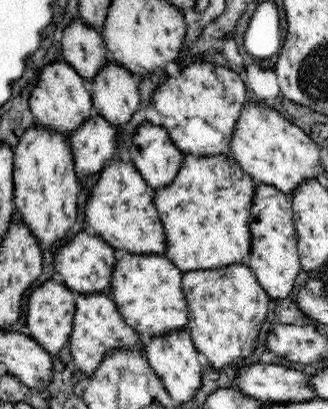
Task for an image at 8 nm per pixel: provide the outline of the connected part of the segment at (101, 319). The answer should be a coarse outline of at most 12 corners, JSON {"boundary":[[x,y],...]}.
{"boundary":[[76,294],[68,347],[91,377],[116,349],[145,354],[106,294]]}

